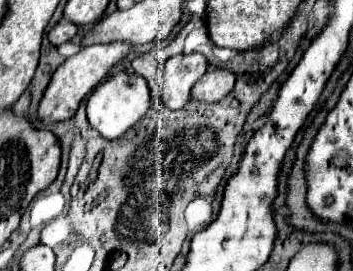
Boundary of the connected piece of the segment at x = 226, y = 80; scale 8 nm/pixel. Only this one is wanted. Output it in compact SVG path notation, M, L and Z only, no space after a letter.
M211 67L207 75L203 75L199 83L195 83L191 95L195 95L197 101L217 103L225 99L233 91L233 87L235 87L235 73L231 69Z

